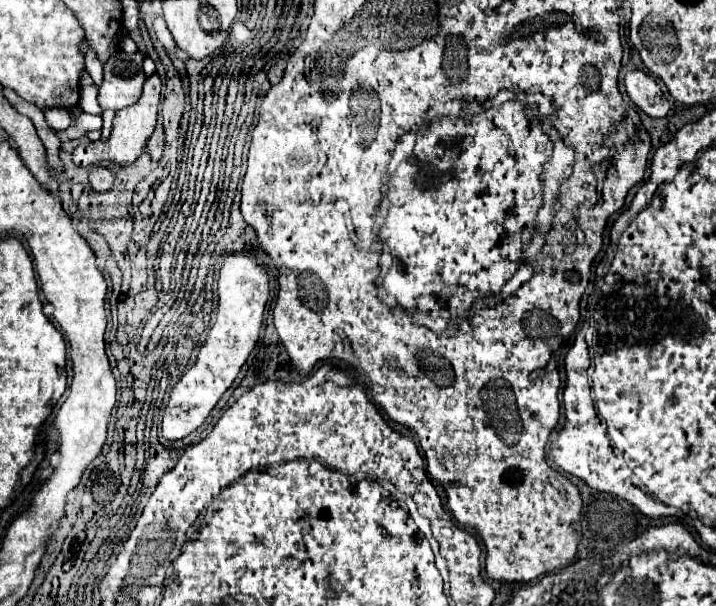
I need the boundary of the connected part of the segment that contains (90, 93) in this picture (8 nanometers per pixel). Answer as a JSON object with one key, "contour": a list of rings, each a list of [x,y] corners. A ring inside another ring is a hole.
{"contour":[[[93,85],[81,86],[79,106],[84,111],[102,111],[98,100],[98,87]]]}

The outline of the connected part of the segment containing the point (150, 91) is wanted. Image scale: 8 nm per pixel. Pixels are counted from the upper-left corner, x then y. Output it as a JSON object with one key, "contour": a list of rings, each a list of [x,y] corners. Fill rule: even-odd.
{"contour":[[[157,74],[149,76],[145,86],[143,86],[143,94],[141,98],[115,114],[115,120],[113,120],[113,132],[109,136],[107,142],[93,142],[93,144],[81,144],[73,150],[73,162],[77,166],[95,166],[95,164],[101,164],[101,162],[109,162],[109,164],[115,164],[115,166],[127,166],[131,162],[135,162],[139,158],[139,154],[143,152],[147,140],[151,138],[153,130],[155,130],[155,124],[157,124],[157,108],[159,108],[159,90],[161,90],[161,80]]]}

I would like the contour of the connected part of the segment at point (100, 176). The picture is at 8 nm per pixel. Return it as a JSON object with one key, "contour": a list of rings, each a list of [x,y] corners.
{"contour":[[[95,166],[89,174],[89,180],[91,180],[91,186],[97,190],[97,192],[105,192],[111,188],[113,184],[113,174],[109,168],[101,168],[101,166]]]}

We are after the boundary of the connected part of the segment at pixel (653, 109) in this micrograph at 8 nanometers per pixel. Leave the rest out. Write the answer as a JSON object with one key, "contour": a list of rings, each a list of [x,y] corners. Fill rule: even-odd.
{"contour":[[[629,70],[625,74],[625,92],[635,106],[639,106],[651,118],[665,118],[669,102],[663,96],[659,84],[641,70]]]}

